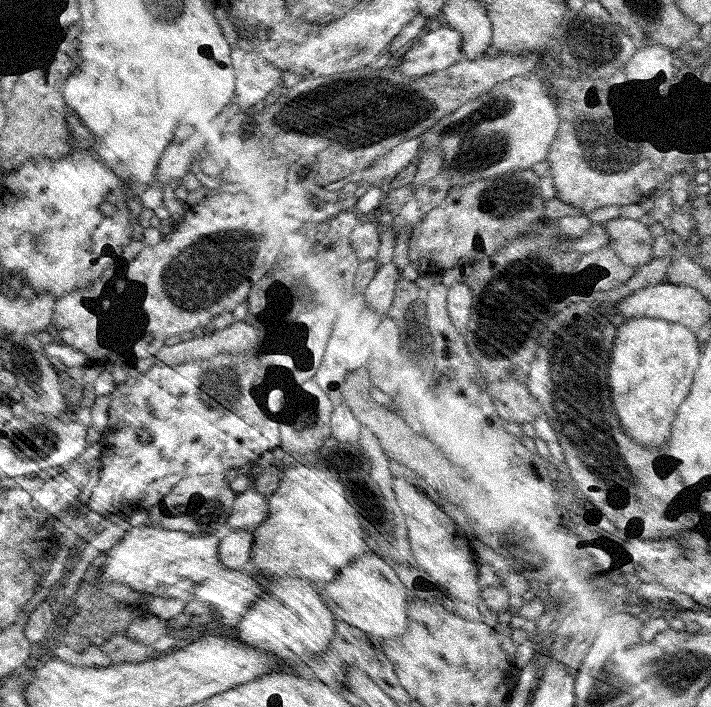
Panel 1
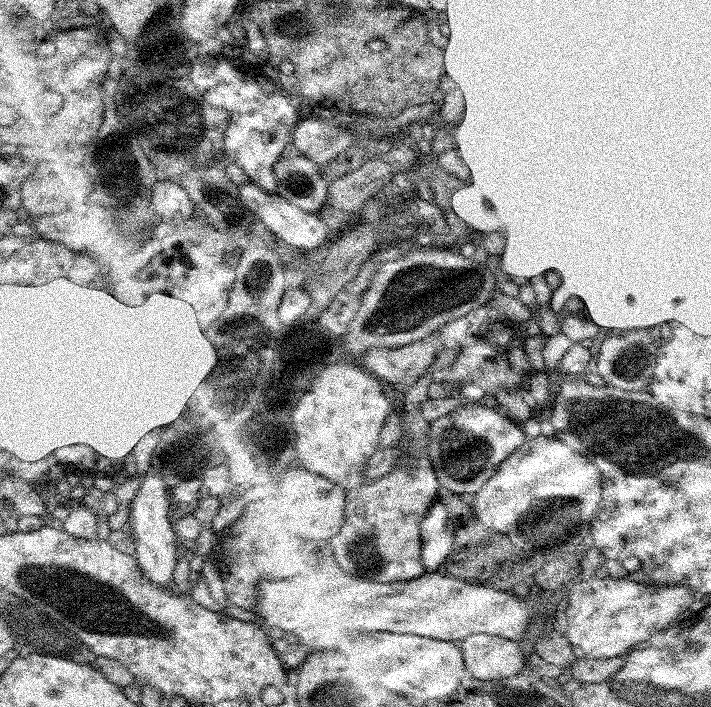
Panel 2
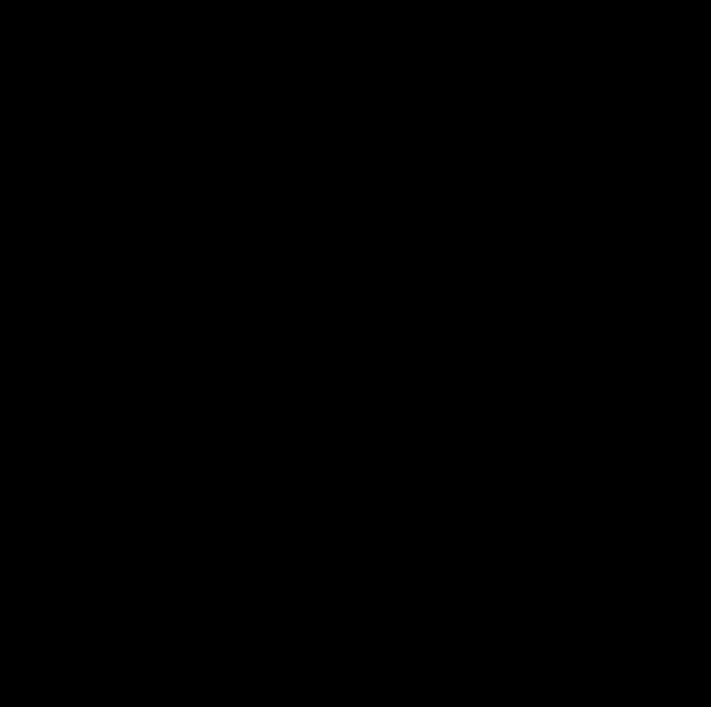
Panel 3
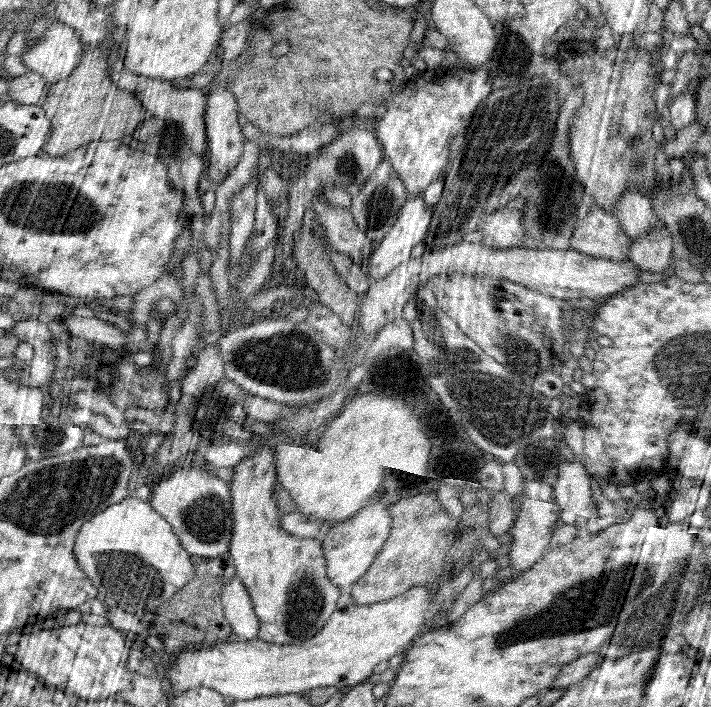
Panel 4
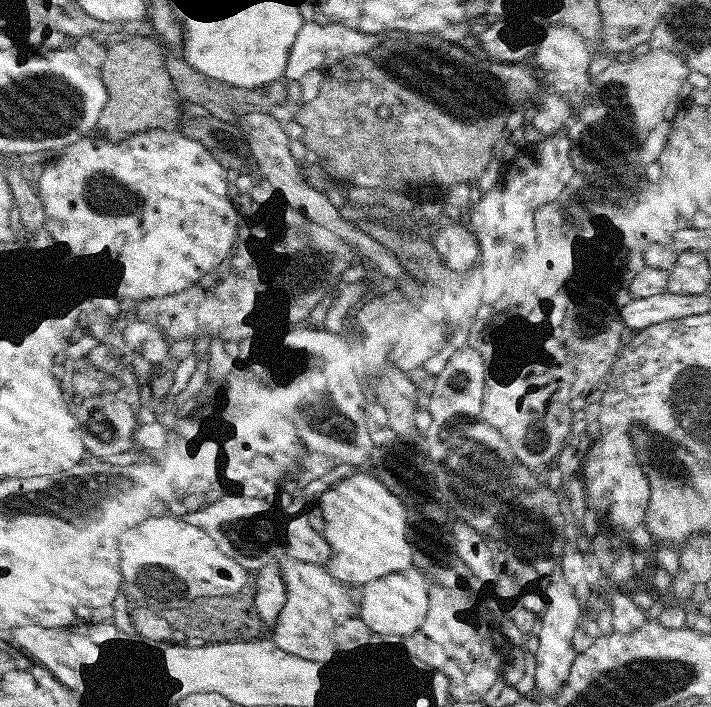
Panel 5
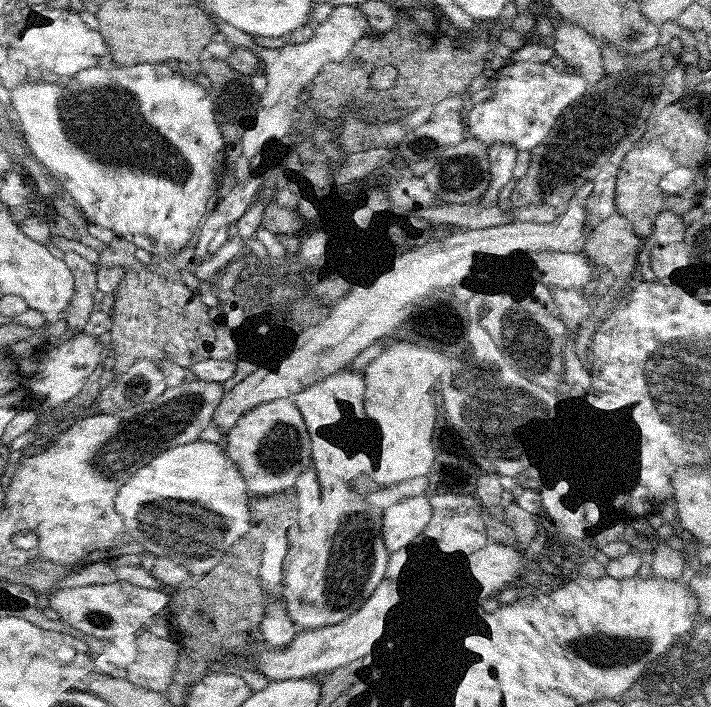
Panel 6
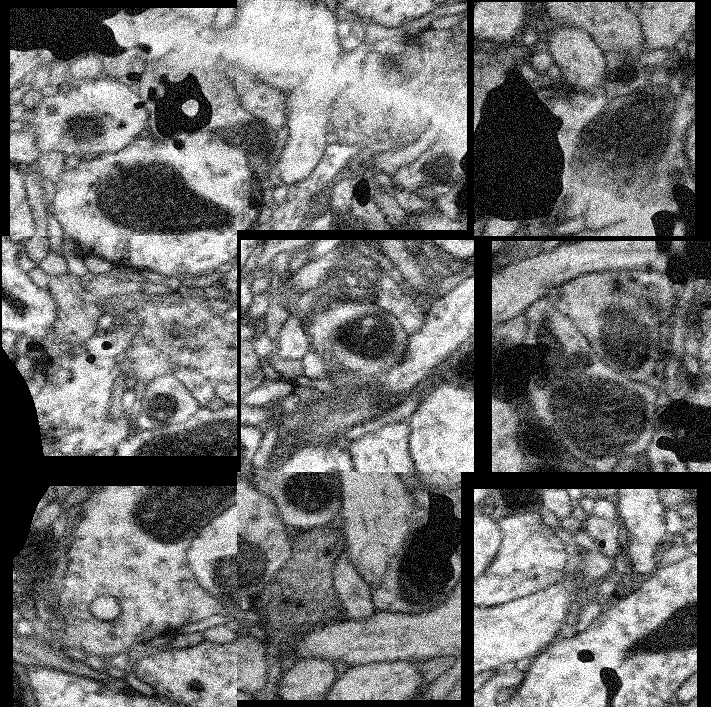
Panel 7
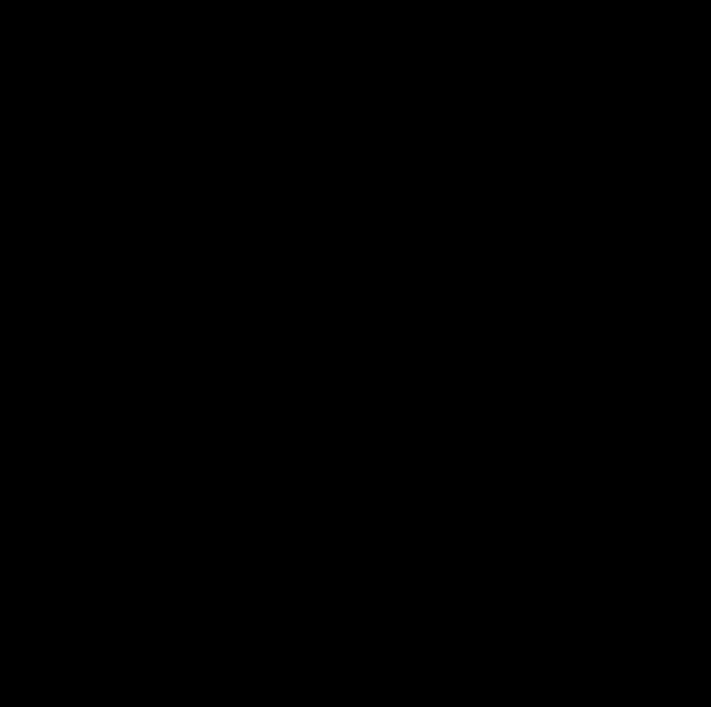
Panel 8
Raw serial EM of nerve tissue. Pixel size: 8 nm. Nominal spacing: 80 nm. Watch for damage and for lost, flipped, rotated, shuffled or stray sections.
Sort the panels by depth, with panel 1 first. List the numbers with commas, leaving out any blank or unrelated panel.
1, 5, 2, 4, 7, 6

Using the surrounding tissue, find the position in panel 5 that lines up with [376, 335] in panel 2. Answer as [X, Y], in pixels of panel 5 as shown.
[336, 437]

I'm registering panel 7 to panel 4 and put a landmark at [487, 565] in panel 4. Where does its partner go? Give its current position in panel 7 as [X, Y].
[603, 583]

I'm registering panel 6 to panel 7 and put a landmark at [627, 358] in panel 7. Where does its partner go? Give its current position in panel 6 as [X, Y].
[530, 368]

